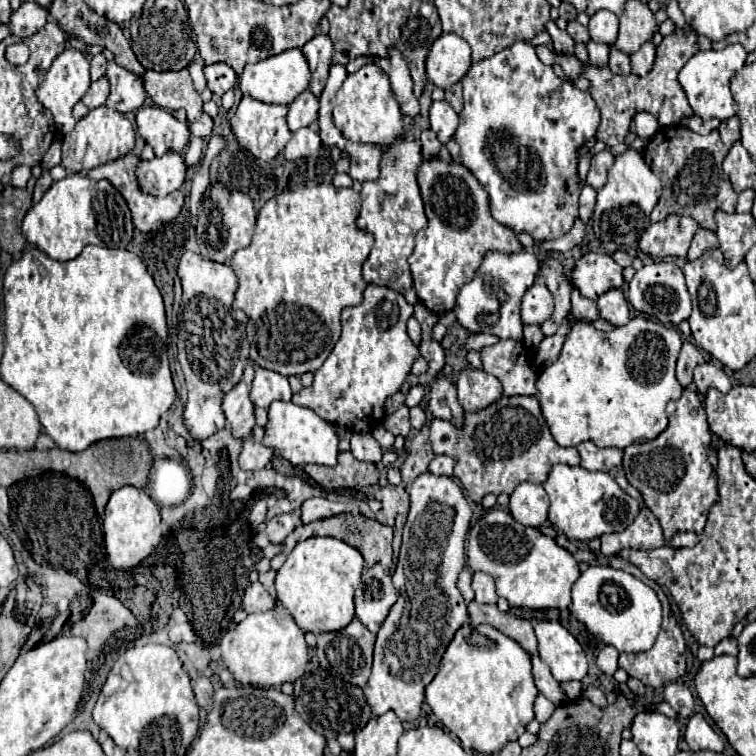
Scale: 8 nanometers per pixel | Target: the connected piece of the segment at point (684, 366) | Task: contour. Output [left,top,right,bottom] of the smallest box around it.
[676,341,704,387]

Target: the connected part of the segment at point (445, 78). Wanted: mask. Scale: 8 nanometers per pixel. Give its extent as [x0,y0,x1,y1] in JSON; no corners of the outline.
[427,33,471,89]

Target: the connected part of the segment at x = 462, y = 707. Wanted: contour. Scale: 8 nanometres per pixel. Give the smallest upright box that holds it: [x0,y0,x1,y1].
[425,623,539,755]

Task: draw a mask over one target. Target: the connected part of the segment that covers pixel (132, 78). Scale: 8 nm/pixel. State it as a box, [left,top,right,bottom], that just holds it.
[107,61,147,113]

